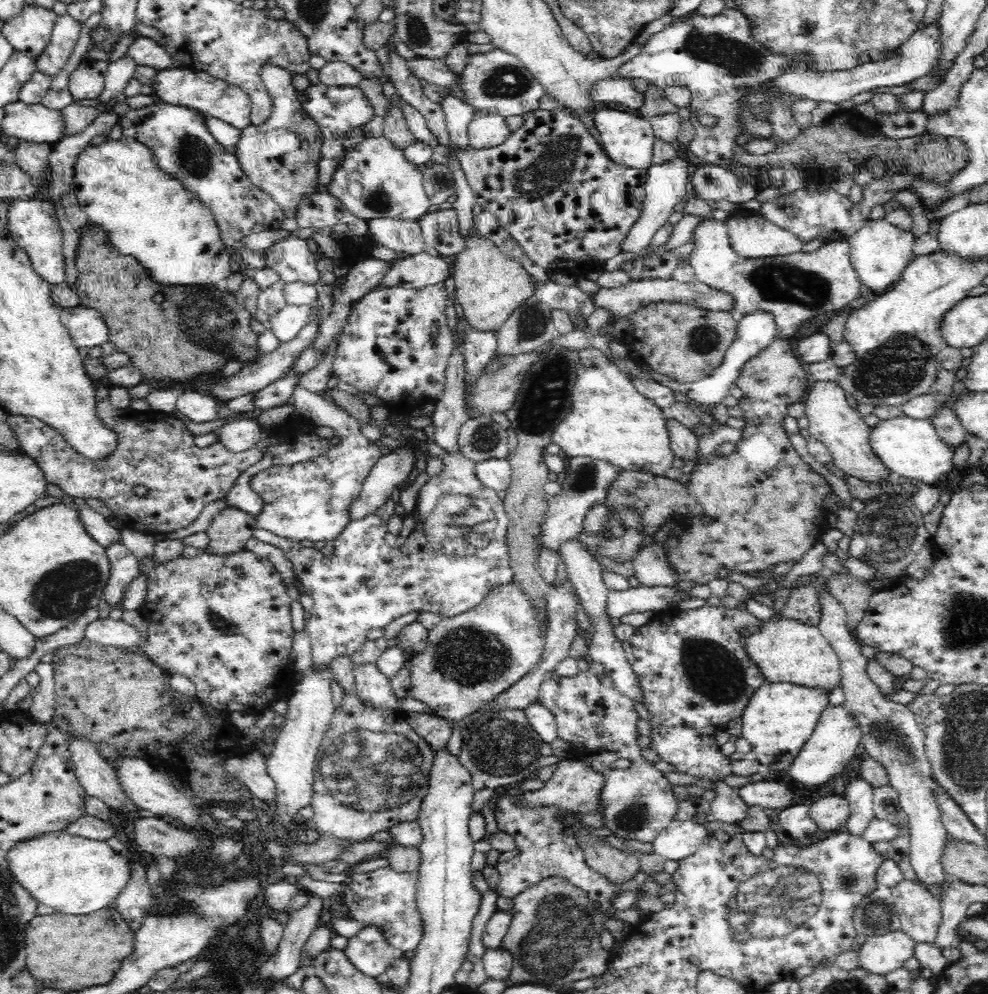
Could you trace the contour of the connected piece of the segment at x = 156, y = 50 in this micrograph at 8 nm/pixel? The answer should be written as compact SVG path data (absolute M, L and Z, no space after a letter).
M139 36L128 46L126 57L138 66L152 66L158 70L181 69L183 66L172 59L163 45L154 40Z

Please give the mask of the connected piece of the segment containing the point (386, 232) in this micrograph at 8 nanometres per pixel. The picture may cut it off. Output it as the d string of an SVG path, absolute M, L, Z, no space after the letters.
M382 217L366 219L365 221L368 225L368 232L374 237L377 245L402 252L406 256L415 255L428 249L418 220Z

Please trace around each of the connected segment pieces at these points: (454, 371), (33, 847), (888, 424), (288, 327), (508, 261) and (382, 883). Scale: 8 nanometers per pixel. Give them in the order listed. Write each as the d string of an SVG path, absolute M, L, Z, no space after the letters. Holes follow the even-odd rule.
M458 331L458 336L460 336L460 340L462 341L458 347L453 346L452 354L450 354L450 360L448 360L448 366L446 370L444 370L444 375L446 375L446 384L444 384L444 390L436 400L435 409L432 414L433 425L435 426L434 432L434 442L442 447L444 451L448 452L448 454L442 455L443 463L444 463L444 471L440 473L440 476L430 477L430 480L422 486L422 489L419 492L417 503L416 503L416 512L421 517L419 521L419 526L414 530L414 533L411 533L405 540L406 543L401 548L393 548L389 547L387 543L385 543L385 534L386 534L386 523L384 520L380 519L380 516L369 515L365 518L359 520L351 520L350 524L344 528L344 532L340 532L340 536L334 540L334 554L332 556L324 556L320 550L316 550L316 548L306 548L306 546L302 546L298 542L294 542L292 540L287 540L286 538L281 538L280 536L276 536L276 534L267 532L263 529L257 529L253 533L253 538L258 539L260 541L266 542L266 544L276 546L280 548L290 561L292 561L292 567L294 567L294 572L296 573L298 586L301 588L302 593L309 594L315 601L314 607L310 610L312 617L309 621L306 622L306 631L310 635L312 639L312 667L311 669L319 669L320 667L325 667L328 663L331 662L331 659L336 658L336 656L352 656L356 650L358 650L359 646L362 646L368 636L368 632L372 629L376 628L385 628L388 624L391 624L394 620L401 618L404 614L410 614L410 612L418 612L419 614L426 612L433 612L442 615L443 618L452 618L452 616L458 616L460 614L464 614L464 612L468 612L472 610L472 608L476 608L478 604L480 604L481 600L488 594L488 591L491 591L493 588L508 584L513 580L513 570L510 564L510 556L509 556L509 545L507 542L507 531L509 526L509 519L505 510L504 505L502 504L500 498L498 498L495 491L491 489L486 489L480 480L476 477L475 474L475 464L473 460L467 459L459 449L459 444L457 443L457 438L459 435L460 427L468 420L468 415L466 415L466 404L463 399L463 378L465 377L465 358L463 352L463 339L462 332ZM460 557L460 572L442 572L441 570L448 570L448 568L436 567L438 564L435 564L434 561L438 560L438 558L444 558L444 560L448 560L448 562L452 562L452 566L454 562L458 564L458 558Z
M67 830L51 832L30 840L23 840L11 848L7 861L12 876L40 904L54 908L56 912L72 915L87 915L115 902L130 880L129 860L116 852L107 841L90 840L70 834Z
M903 415L881 420L871 428L869 443L880 462L892 473L927 485L936 486L936 482L954 467L954 447L940 438L931 419L914 420Z
M287 304L270 316L267 327L281 343L290 342L310 322L311 305L294 306Z
M471 233L466 237L466 248L456 254L454 262L455 296L457 303L462 307L465 321L476 330L485 330L488 332L498 331L508 317L524 300L533 296L535 281L532 276L524 269L524 266L512 257L506 256L491 240L483 235Z
M385 867L368 873L354 873L344 881L341 904L348 907L349 916L362 927L376 925L388 943L402 953L414 951L422 940L422 915L416 907L416 884L420 878L418 869L410 872Z

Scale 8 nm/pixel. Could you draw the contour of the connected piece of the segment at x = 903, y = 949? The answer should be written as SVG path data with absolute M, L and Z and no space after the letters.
M900 930L870 934L859 949L859 966L865 972L885 976L914 957L917 942Z

